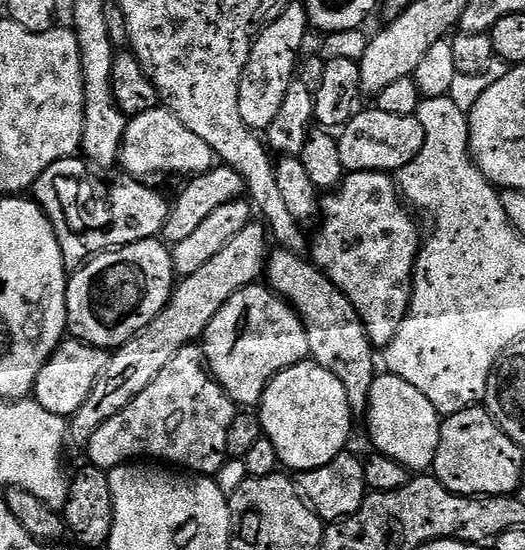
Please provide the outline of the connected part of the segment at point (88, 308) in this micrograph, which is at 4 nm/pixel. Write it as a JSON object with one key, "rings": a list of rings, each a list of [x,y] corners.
{"rings":[[[157,239],[98,253],[74,273],[77,274],[72,274],[65,286],[68,332],[76,340],[102,351],[117,349],[143,331],[163,311],[175,284],[172,252]]]}

